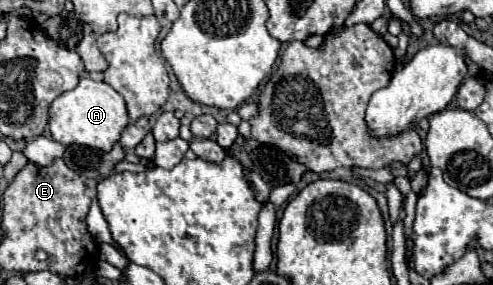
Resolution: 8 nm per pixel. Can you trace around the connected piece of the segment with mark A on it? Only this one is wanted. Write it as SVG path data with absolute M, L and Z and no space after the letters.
M88 76L80 78L74 90L62 92L48 108L48 130L52 138L60 144L80 144L110 152L110 148L120 140L120 132L128 126L128 112L122 96L110 88L106 82L96 82Z

